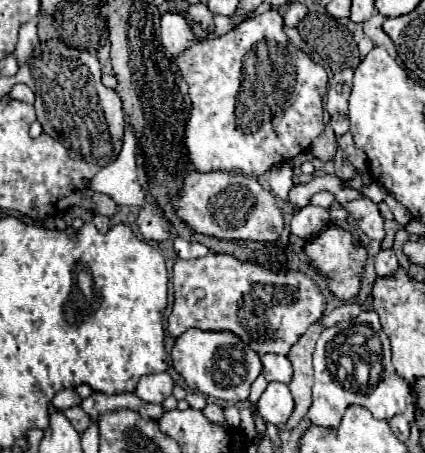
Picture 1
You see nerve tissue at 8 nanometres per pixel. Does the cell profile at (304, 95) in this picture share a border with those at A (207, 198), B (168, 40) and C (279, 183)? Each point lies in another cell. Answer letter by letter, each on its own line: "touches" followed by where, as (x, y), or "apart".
A: touches (226, 171)
B: touches (188, 48)
C: touches (277, 165)

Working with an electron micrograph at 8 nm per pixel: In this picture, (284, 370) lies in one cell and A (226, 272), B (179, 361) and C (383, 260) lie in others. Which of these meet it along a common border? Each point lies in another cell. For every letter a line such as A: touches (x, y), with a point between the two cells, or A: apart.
A: touches (274, 353)
B: touches (262, 365)
C: apart

